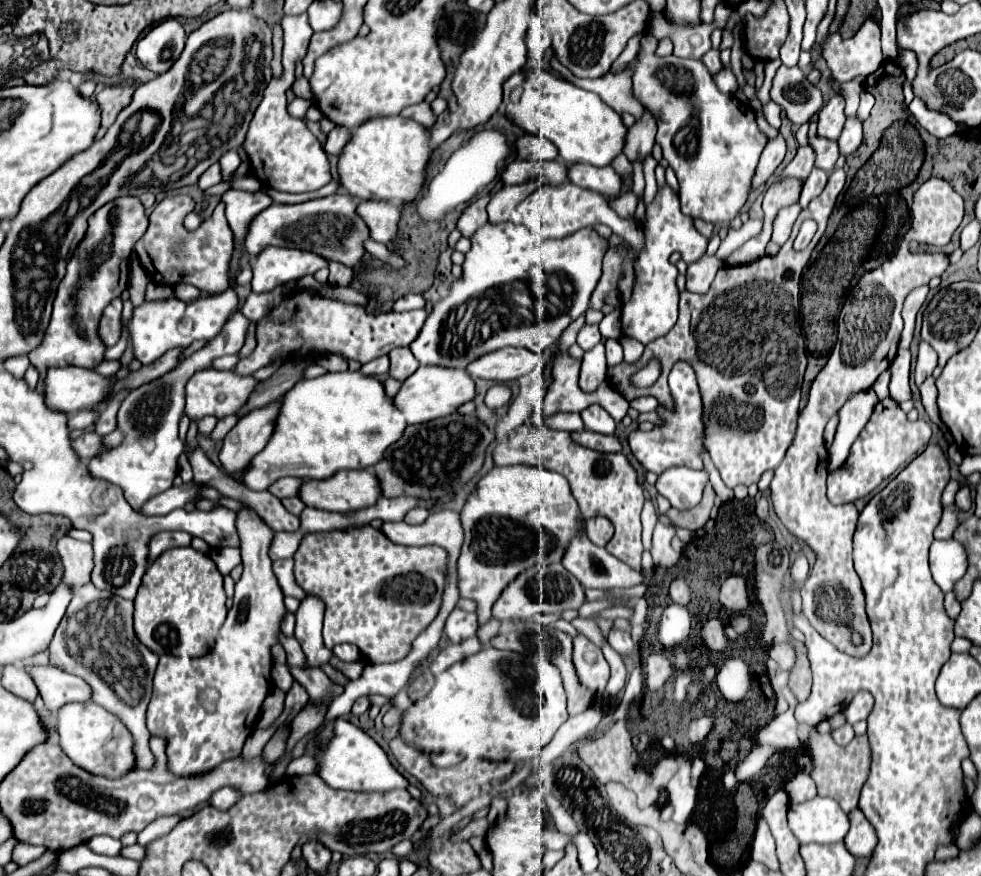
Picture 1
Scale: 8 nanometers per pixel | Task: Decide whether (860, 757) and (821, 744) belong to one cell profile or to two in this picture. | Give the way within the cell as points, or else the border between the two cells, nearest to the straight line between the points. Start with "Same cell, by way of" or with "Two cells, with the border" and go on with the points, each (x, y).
Same cell, by way of (839, 754)

